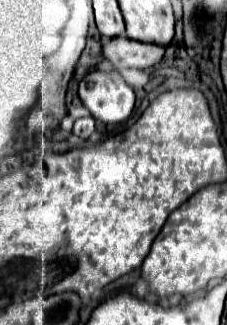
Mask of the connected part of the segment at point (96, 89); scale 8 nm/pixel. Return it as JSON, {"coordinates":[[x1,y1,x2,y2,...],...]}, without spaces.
{"coordinates":[[90,71,80,81,80,99,94,119,122,123,134,109,134,91,118,71]]}

